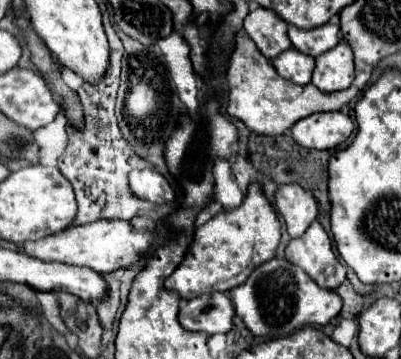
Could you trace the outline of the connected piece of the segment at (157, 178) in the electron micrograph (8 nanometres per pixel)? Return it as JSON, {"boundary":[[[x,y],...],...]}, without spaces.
{"boundary":[[[134,169],[128,175],[128,183],[134,195],[150,203],[170,203],[174,201],[174,191],[168,181],[156,169]]]}

